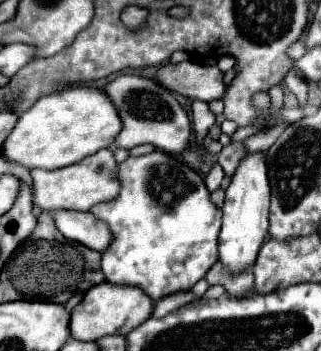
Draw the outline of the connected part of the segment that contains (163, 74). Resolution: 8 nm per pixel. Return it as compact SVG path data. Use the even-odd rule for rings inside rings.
M195 61L163 65L157 73L157 81L171 91L201 101L223 99L229 87L217 65L201 65Z

